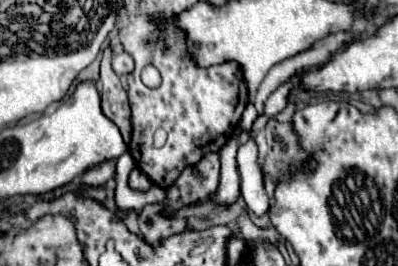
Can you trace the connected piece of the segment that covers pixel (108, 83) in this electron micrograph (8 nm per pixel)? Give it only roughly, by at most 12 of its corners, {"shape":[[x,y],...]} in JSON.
{"shape":[[109,49],[101,59],[101,109],[131,141],[131,107],[111,69]]}

